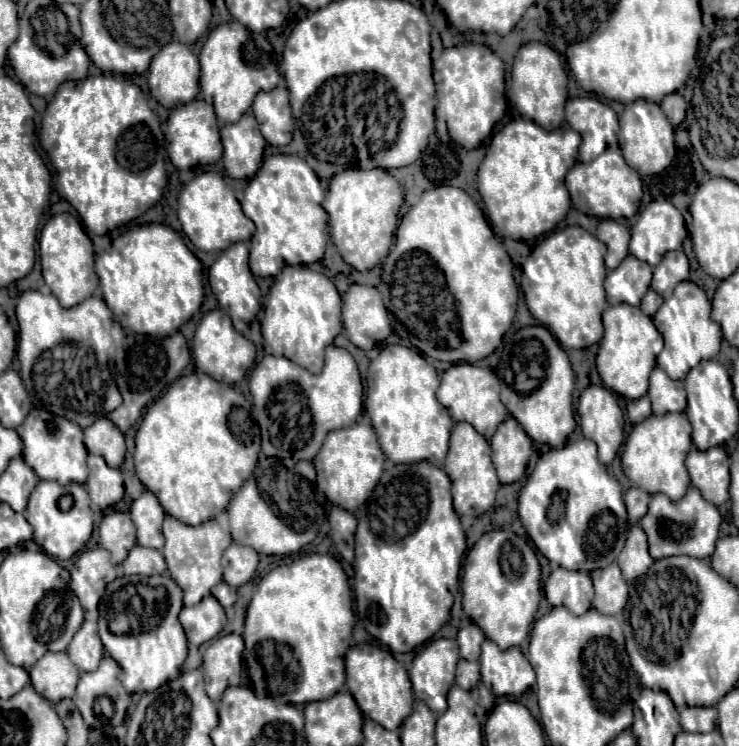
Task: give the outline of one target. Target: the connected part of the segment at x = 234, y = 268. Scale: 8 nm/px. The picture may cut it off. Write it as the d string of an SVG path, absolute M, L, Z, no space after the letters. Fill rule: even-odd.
M237 242L219 254L215 264L209 268L209 284L211 284L213 294L219 300L219 308L223 312L227 312L233 320L241 322L243 326L247 326L255 320L257 312L261 310L261 290L259 290L259 286L257 286L257 282L249 270L249 248L247 248L247 244Z

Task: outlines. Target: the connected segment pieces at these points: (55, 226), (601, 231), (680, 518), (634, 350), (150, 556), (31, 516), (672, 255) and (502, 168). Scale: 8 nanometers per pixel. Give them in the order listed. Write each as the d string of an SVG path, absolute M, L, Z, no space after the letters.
M65 212L53 216L41 230L39 235L39 257L43 266L43 278L45 284L51 288L51 292L61 300L63 308L73 308L81 300L87 300L99 286L99 278L93 270L95 266L95 254L93 254L93 242L85 234L81 222Z
M601 220L597 228L597 238L607 246L605 266L609 270L617 268L621 260L629 254L629 226L619 224L615 220Z
M689 488L689 492L679 502L671 502L665 494L653 494L649 502L649 512L643 516L639 526L645 530L649 540L649 552L655 560L687 554L693 558L709 558L713 554L717 536L719 536L721 514L717 506L707 502L697 488Z
M617 304L609 306L603 312L603 324L605 324L605 334L603 340L599 342L599 352L597 352L597 370L603 384L615 394L631 400L645 396L649 388L649 374L655 368L655 358L657 358L653 344L655 340L661 338L653 320L645 316L637 306Z
M135 546L127 560L121 564L123 566L123 574L131 576L131 574L141 574L141 576L153 576L153 574L163 574L165 568L165 558L161 556L159 550L153 548L145 548L145 546Z
M41 480L31 494L23 516L29 520L29 524L35 530L33 540L43 548L45 554L57 560L69 560L73 554L77 554L89 542L93 532L93 514L89 508L89 494L85 492L83 484L61 486L57 482Z
M683 250L667 252L663 262L653 268L651 288L663 298L669 298L673 294L673 288L687 278L689 278L689 260L683 254Z
M517 118L509 122L503 130L499 130L493 136L485 160L479 166L477 188L483 198L484 213L495 234L502 237L504 242L505 238L511 238L513 242L527 242L532 251L538 238L541 239L541 236L553 231L567 216L571 202L569 202L569 192L565 188L565 172L577 162L579 142L581 136L569 126L557 128L557 132L547 132L533 120L525 120L525 118Z

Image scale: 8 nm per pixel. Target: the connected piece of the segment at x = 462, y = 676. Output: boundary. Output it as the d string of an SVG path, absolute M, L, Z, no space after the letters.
M459 660L457 662L457 680L455 684L463 690L471 690L479 682L479 662L469 662L469 660Z

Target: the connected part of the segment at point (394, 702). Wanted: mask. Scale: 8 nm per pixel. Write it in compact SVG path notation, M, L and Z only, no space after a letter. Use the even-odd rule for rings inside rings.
M357 644L345 654L347 666L347 688L355 696L363 716L379 722L387 730L397 730L401 722L413 710L413 688L409 684L407 670L391 656L373 644Z

